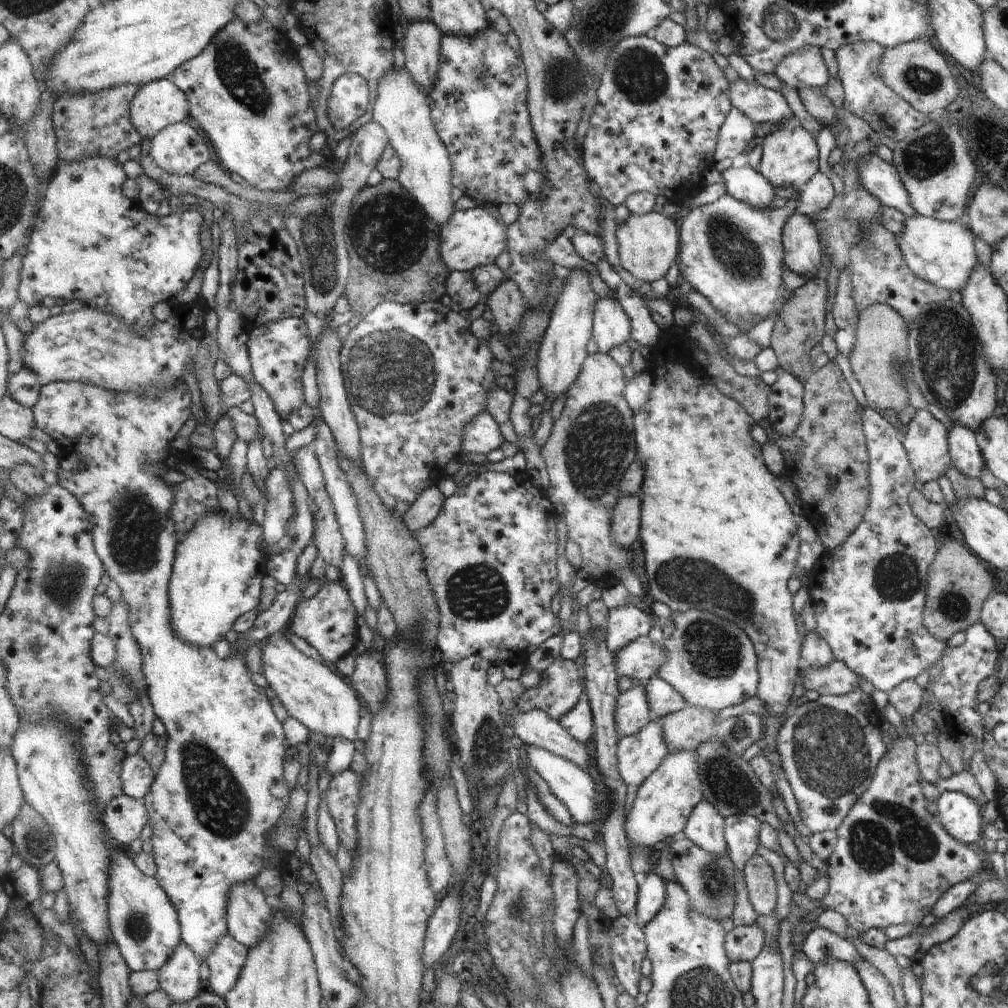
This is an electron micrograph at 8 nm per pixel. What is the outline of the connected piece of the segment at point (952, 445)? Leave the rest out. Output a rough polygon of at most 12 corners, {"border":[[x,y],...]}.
{"border":[[949,420],[950,466],[979,479],[984,462],[974,433]]}

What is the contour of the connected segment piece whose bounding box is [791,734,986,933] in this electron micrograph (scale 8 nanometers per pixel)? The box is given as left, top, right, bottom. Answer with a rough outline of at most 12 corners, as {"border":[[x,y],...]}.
{"border":[[897,736],[800,914],[919,927],[984,861],[926,810]]}

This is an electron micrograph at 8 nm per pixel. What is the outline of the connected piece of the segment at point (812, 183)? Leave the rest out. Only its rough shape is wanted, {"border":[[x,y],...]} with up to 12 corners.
{"border":[[819,171],[799,194],[794,212],[823,212],[834,195],[829,179]]}

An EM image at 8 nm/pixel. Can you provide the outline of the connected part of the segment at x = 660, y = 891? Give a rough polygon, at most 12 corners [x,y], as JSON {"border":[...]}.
{"border":[[648,872],[639,885],[638,925],[645,928],[665,906],[665,879]]}

